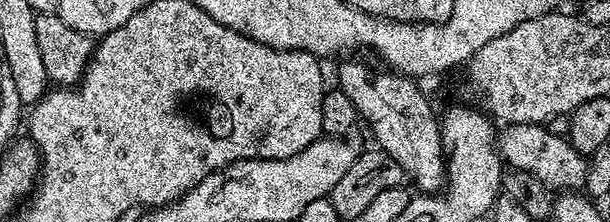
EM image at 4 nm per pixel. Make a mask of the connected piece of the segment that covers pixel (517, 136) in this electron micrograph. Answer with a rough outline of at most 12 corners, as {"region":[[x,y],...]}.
{"region":[[508,123],[508,168],[552,193],[587,186],[589,159],[545,125]]}

